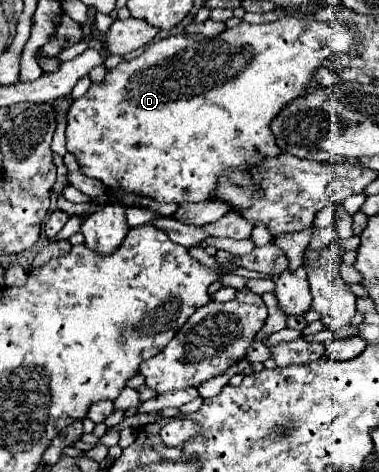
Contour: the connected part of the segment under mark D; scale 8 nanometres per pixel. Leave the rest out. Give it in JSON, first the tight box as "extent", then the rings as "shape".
{"extent":[67,16,361,204],"shape":[[[283,16],[275,22],[259,24],[259,26],[241,22],[239,26],[229,28],[215,38],[207,38],[203,34],[193,34],[193,36],[177,34],[177,36],[161,38],[153,46],[147,46],[141,56],[109,70],[105,76],[105,84],[91,84],[89,92],[83,98],[73,102],[71,110],[67,112],[67,150],[77,156],[83,174],[87,174],[91,178],[99,178],[111,190],[123,188],[127,192],[153,196],[157,202],[175,202],[175,204],[203,202],[217,190],[221,174],[225,174],[229,170],[247,170],[253,164],[257,164],[269,156],[281,154],[281,148],[277,148],[277,140],[273,140],[273,134],[269,132],[269,124],[273,122],[273,116],[277,116],[277,112],[281,112],[281,108],[285,108],[285,104],[289,104],[289,100],[295,100],[297,96],[303,96],[307,92],[307,88],[313,84],[313,74],[321,66],[325,66],[327,50],[329,50],[329,54],[343,56],[345,52],[349,52],[349,48],[355,48],[359,42],[361,42],[361,34],[357,32],[357,28],[353,28],[351,24],[345,24],[343,20],[315,22],[315,20],[297,20],[293,16]]]}

